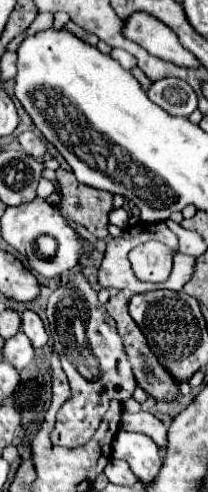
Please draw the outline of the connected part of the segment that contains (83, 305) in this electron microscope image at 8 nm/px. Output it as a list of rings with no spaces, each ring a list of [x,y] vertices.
[[[74,273],[74,277],[64,287],[58,287],[48,297],[46,317],[50,323],[54,351],[60,355],[62,369],[68,375],[72,387],[72,397],[58,411],[52,441],[64,447],[76,447],[94,435],[112,399],[124,403],[132,397],[136,379],[124,353],[122,339],[118,337],[114,319],[98,301],[96,291],[82,273]]]

